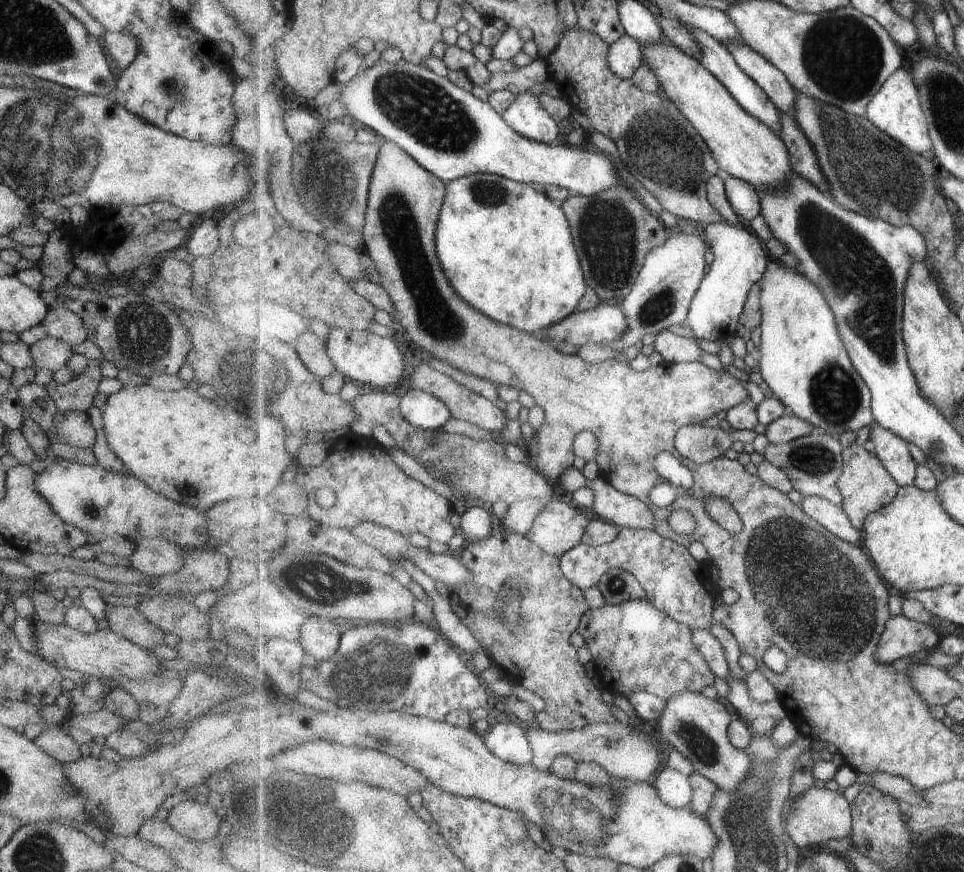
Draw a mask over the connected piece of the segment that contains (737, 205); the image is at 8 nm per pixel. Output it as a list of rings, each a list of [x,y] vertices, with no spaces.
[[[725,174],[724,176],[728,197],[744,223],[753,220],[759,214],[761,215],[763,196],[756,186],[737,177]]]

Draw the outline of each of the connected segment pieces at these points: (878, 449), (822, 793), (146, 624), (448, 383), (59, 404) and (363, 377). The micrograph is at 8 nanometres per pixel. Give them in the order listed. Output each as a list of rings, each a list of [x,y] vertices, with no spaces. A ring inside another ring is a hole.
[[[879,424],[872,428],[869,440],[873,442],[875,452],[900,486],[913,485],[919,466],[907,448],[907,441]]]
[[[812,787],[793,798],[790,813],[787,816],[785,831],[798,848],[805,848],[809,844],[819,845],[825,840],[841,840],[851,838],[853,826],[852,804],[837,791],[829,788]]]
[[[106,603],[104,609],[104,619],[113,634],[122,636],[145,650],[162,642],[165,633],[151,624],[135,607]]]
[[[427,364],[419,366],[419,368],[413,372],[413,376],[411,376],[411,386],[429,391],[431,394],[437,396],[437,398],[444,400],[455,418],[475,423],[477,426],[487,429],[489,432],[500,433],[500,430],[508,423],[509,419],[507,418],[507,414],[505,414],[502,404],[491,402],[488,398],[458,383],[449,375],[429,368]]]
[[[99,359],[89,361],[87,370],[83,374],[72,377],[65,384],[57,384],[51,379],[44,386],[59,411],[87,410],[98,392],[98,382],[102,379],[99,374],[100,361]]]
[[[333,327],[330,329],[327,340],[330,359],[335,363],[349,380],[360,385],[370,385],[371,388],[393,390],[403,376],[403,354],[397,348],[390,336],[381,337],[370,331],[360,331]]]

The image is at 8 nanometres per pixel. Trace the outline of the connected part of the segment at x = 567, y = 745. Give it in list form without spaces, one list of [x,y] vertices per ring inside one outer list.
[[[593,723],[582,729],[552,733],[545,729],[531,729],[530,741],[534,750],[532,764],[539,770],[549,771],[558,755],[572,756],[577,762],[599,763],[613,778],[647,782],[663,762],[653,738],[634,725],[625,723]]]

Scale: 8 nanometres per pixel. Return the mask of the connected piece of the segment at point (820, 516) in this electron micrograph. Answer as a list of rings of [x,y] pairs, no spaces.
[[[818,496],[804,497],[801,506],[807,514],[827,527],[833,534],[853,544],[862,543],[864,533],[851,522],[843,506]]]

